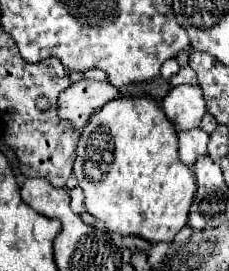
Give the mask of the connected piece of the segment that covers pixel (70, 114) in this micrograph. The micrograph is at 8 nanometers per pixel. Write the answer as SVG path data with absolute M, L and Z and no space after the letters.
M83 78L81 82L71 84L67 90L59 94L57 114L61 120L67 120L75 130L81 130L95 110L119 96L119 90L109 82Z

